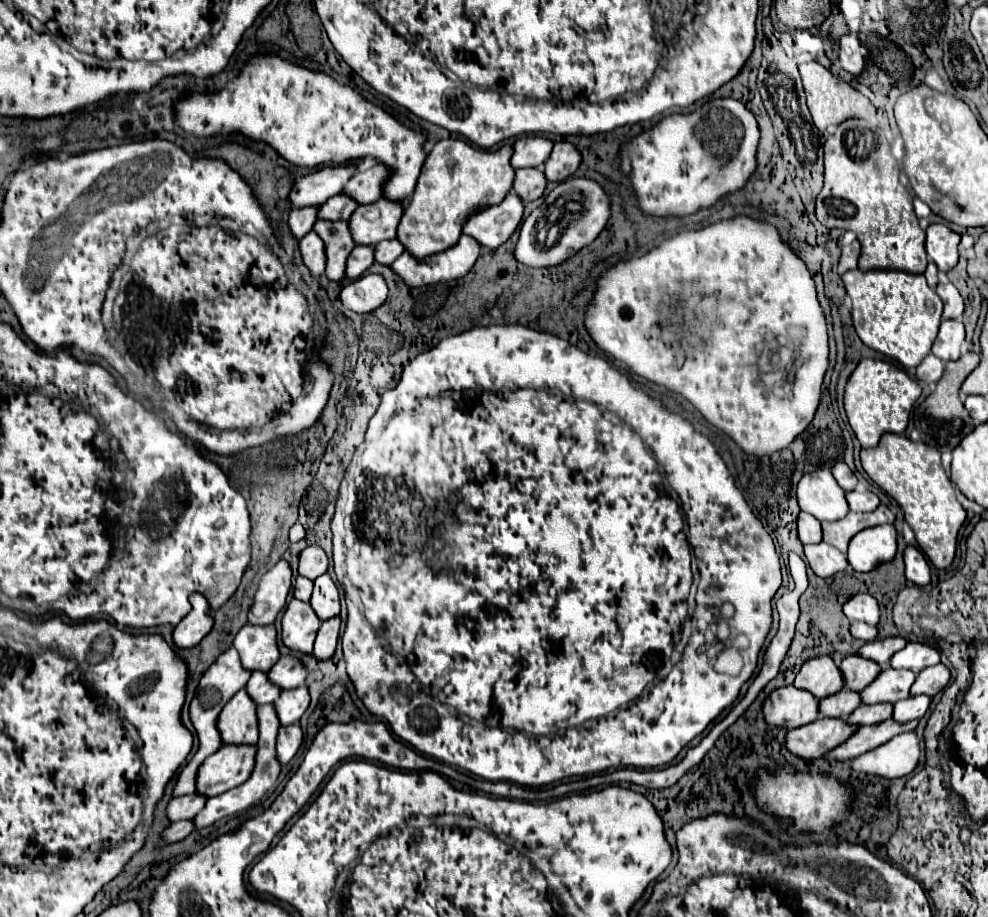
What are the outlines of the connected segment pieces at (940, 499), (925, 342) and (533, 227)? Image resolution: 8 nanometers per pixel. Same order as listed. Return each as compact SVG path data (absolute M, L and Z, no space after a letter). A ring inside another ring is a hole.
M887 433L877 447L861 449L861 465L865 473L901 505L905 521L915 531L915 539L929 561L937 569L949 567L955 557L957 533L965 521L965 509L955 499L955 489L941 467L939 451L921 441L913 443L905 435Z
M847 271L841 275L847 295L853 301L853 327L863 345L891 357L905 369L917 367L931 351L941 323L941 299L927 285L923 275L905 271Z
M575 177L563 183L547 195L547 199L523 221L519 239L513 249L513 257L527 267L555 267L573 257L577 251L595 241L609 221L609 197L591 179Z

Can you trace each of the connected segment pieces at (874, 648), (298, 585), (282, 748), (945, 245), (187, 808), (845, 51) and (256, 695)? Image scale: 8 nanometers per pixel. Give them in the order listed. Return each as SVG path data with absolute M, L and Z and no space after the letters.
M889 637L889 639L883 639L883 641L877 639L877 641L871 641L871 643L865 643L857 651L857 655L885 667L889 663L889 659L893 657L893 653L897 653L905 645L907 645L907 639L903 639L903 637Z
M297 577L297 579L295 579L295 587L293 587L293 597L299 599L299 601L309 601L311 589L313 589L313 581L311 581L311 579Z
M297 723L291 725L291 727L281 727L279 729L275 751L277 751L277 759L279 759L281 765L287 765L293 759L301 741L303 741L303 731Z
M929 225L927 227L927 241L925 249L927 255L935 261L939 271L949 271L957 265L957 245L961 237L959 233L951 231L947 225Z
M191 793L191 795L183 795L183 797L173 797L165 809L165 815L171 823L175 821L183 821L183 819L193 819L205 805L205 797Z
M843 35L841 37L841 51L839 51L839 63L845 71L851 75L859 75L865 67L863 47L855 35Z
M251 673L251 679L245 685L247 695L257 703L257 705L267 705L273 703L275 697L279 697L279 689L275 689L275 685L271 685L271 681L267 681L265 673Z

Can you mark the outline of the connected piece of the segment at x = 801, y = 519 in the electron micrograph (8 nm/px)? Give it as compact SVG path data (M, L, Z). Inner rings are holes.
M799 513L797 531L799 531L799 539L803 545L821 541L821 523L815 517L811 517L809 513Z

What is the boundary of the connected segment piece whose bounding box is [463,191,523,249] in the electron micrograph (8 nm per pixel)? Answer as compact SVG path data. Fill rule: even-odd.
M509 191L507 197L491 207L477 211L463 225L463 233L475 237L481 247L497 249L505 243L511 233L517 229L523 217L523 203L515 197L515 191Z

